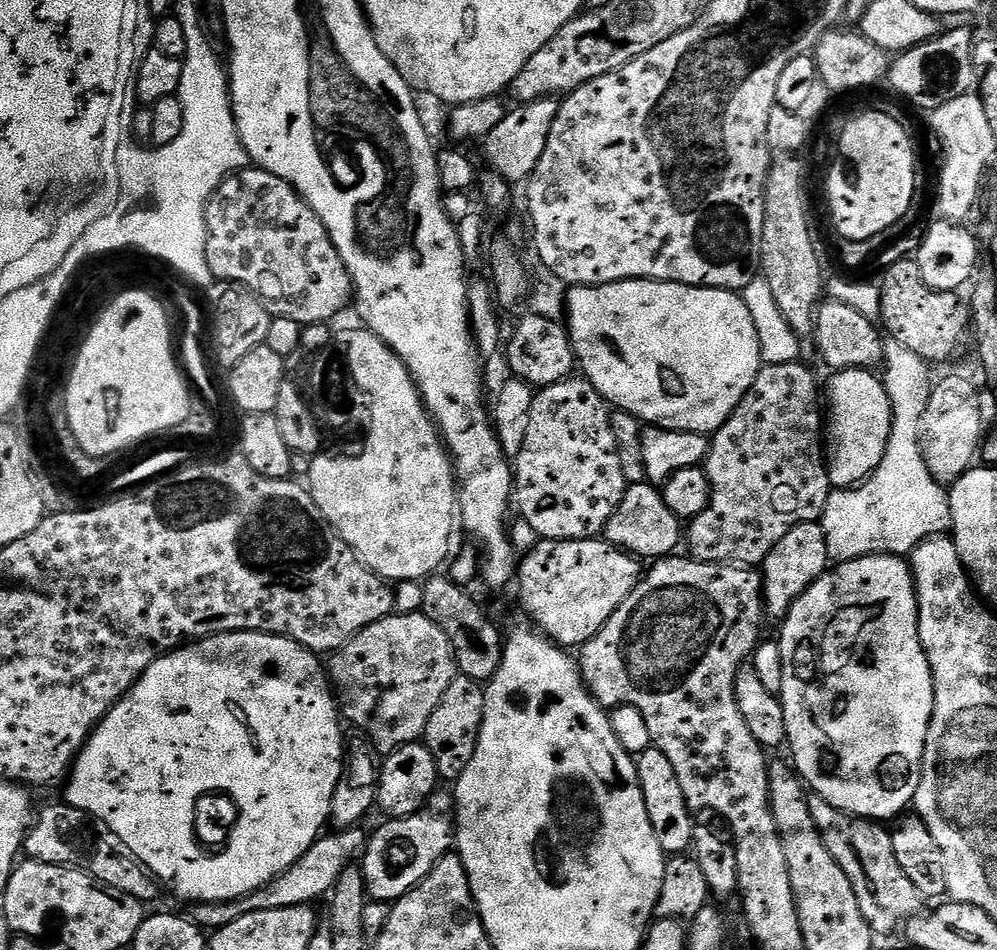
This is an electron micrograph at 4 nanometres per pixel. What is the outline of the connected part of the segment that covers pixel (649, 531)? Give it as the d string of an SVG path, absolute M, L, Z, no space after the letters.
M647 482L630 484L625 487L622 502L618 502L614 514L610 514L602 536L615 548L621 548L641 561L655 562L673 555L679 544L681 547L682 521L670 506L666 506L663 491L657 485Z

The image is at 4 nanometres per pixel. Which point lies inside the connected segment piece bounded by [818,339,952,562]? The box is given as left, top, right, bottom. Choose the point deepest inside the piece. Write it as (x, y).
(900, 505)

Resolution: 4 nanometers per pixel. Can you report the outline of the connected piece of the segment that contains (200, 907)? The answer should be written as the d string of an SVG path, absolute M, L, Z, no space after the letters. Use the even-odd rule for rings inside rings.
M357 826L332 830L321 835L320 839L315 840L310 846L310 850L306 850L306 854L302 854L302 858L298 858L298 862L294 862L294 866L290 866L285 872L278 874L278 878L266 882L266 886L230 902L196 904L193 907L193 912L190 912L190 919L195 924L199 924L201 929L215 930L222 926L230 926L230 922L238 922L238 918L242 918L242 914L254 914L254 910L286 910L290 906L315 905L315 900L320 900L323 896L325 899L331 893L338 878L342 878L342 870L346 870L355 861L352 859L355 856L356 859L363 857L366 847L366 832L364 836L364 830L363 827Z

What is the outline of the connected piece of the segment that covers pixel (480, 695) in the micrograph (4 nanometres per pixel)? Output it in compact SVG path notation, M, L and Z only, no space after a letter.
M456 675L454 682L446 686L446 694L442 694L442 702L434 706L434 714L430 714L430 722L426 722L422 743L430 750L430 754L434 754L434 762L438 766L441 781L455 782L462 774L462 770L470 766L470 758L474 758L484 717L484 689L485 685L481 681Z

